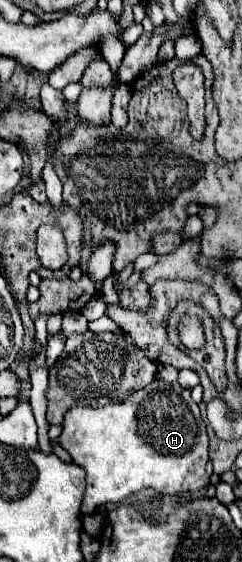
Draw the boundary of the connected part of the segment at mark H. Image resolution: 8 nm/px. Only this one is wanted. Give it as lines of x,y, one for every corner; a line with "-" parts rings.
154,380
150,382
144,390
138,390
136,394
128,396
126,402
120,402
120,404
108,404
108,406
102,406
102,408
90,408
90,406
74,406
72,410
68,410
66,418
64,418
64,430
58,438
58,444
72,456
72,460
82,466
86,470
86,494
84,494
84,500
82,500
82,514
94,514
100,506
104,504
116,504
120,500
124,500
126,496
134,494
134,492
140,492
142,488
154,488
156,492
160,494
182,494
182,492
190,492
190,490
202,490
208,486
210,482
210,476
206,474
206,462
208,462
208,436
206,436
206,426
200,418
200,408
198,404
190,398
190,390
188,388
182,388
178,386
178,382
164,382
164,380

